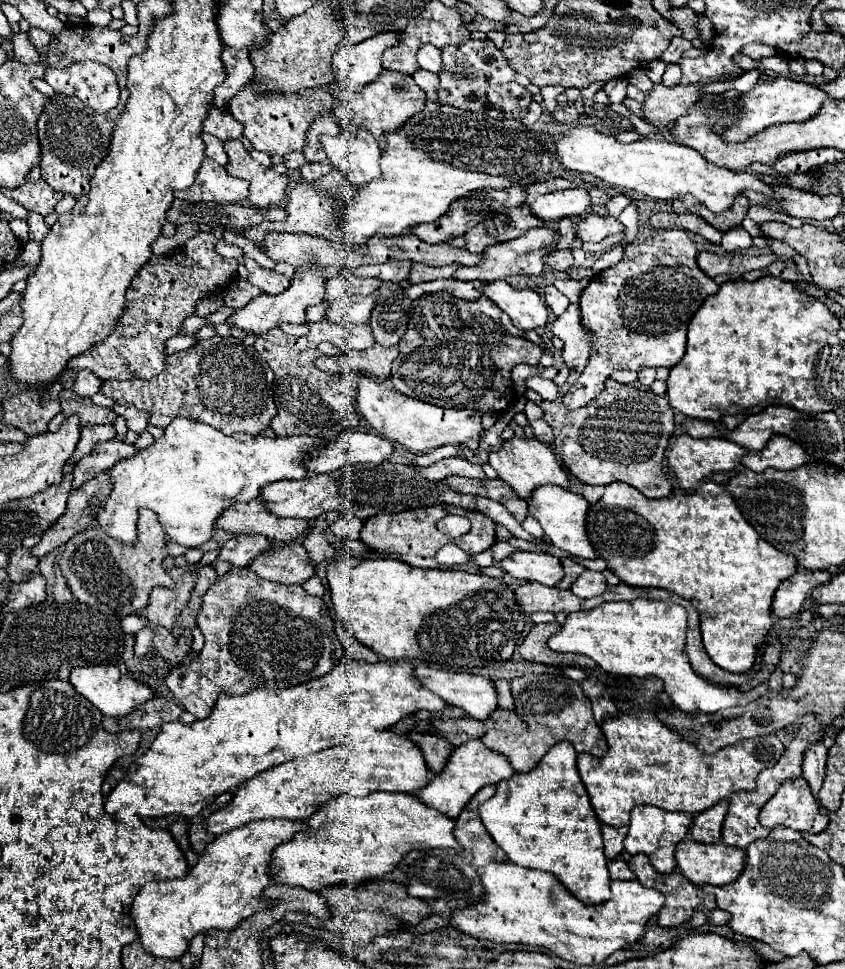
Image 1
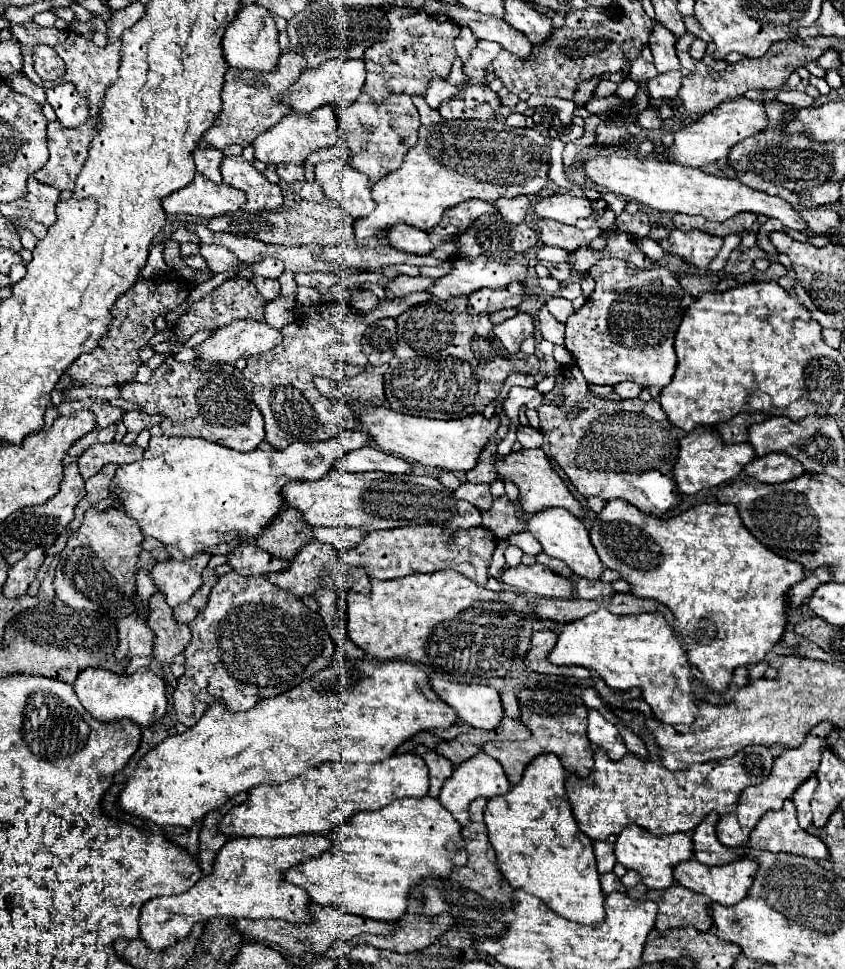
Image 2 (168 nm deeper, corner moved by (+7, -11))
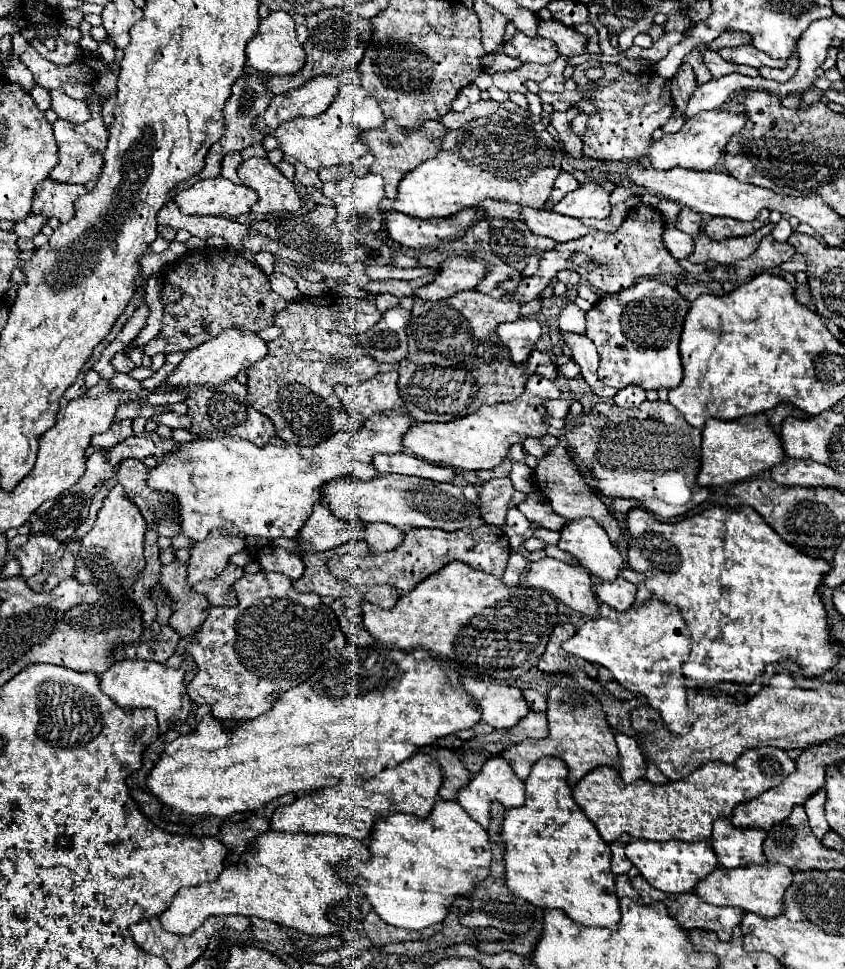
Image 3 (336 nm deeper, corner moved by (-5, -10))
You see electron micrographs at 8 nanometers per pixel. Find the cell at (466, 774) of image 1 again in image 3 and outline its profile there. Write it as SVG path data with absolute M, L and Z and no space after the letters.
M491 756L491 758L485 762L483 770L473 776L473 780L469 782L469 786L465 786L465 788L459 792L457 802L463 806L463 810L465 810L475 822L479 822L483 828L487 828L487 826L489 826L489 806L491 806L493 802L501 802L505 808L509 808L509 806L511 806L511 808L513 808L513 806L519 808L519 806L525 804L525 784L523 784L523 780L519 780L519 778L515 776L511 764L509 764L505 758L501 758L501 756Z

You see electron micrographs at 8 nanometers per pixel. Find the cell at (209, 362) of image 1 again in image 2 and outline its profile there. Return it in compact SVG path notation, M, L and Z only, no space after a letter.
M167 359L161 367L157 367L147 383L125 383L119 387L119 397L135 403L143 413L161 415L163 421L159 427L169 437L205 437L207 441L217 441L223 447L235 451L253 451L263 439L263 415L253 403L253 383L243 377L243 373L233 363L179 363Z

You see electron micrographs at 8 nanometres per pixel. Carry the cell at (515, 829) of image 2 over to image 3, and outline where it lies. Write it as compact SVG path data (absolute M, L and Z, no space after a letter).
M547 756L533 764L531 774L525 784L525 806L507 808L503 822L505 840L505 868L507 868L507 888L539 908L559 908L571 920L583 926L599 926L617 930L621 920L619 898L615 894L615 876L611 872L611 850L609 844L599 836L597 828L585 818L585 812L575 804L571 788L567 786L567 766L563 760Z

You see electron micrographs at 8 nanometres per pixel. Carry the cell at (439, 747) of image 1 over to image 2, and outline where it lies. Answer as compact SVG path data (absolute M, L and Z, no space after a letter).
M425 749L421 753L423 761L429 767L429 777L431 777L431 787L429 787L429 797L439 797L439 791L443 787L443 783L451 777L453 773L453 763L449 763L449 759L437 755L431 749Z

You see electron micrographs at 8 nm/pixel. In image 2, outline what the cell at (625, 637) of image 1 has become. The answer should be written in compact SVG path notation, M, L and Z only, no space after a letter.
M601 607L599 611L563 627L557 645L549 653L549 661L553 665L587 667L613 689L625 691L639 687L643 691L643 699L651 705L653 715L663 723L689 725L697 719L699 705L693 693L691 665L661 613L613 615Z

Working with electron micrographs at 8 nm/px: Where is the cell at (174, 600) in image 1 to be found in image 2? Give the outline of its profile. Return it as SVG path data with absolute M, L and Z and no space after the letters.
M199 553L183 563L167 561L157 563L151 571L151 579L161 595L165 595L171 609L191 599L191 595L201 587L201 571L207 567L211 555Z

